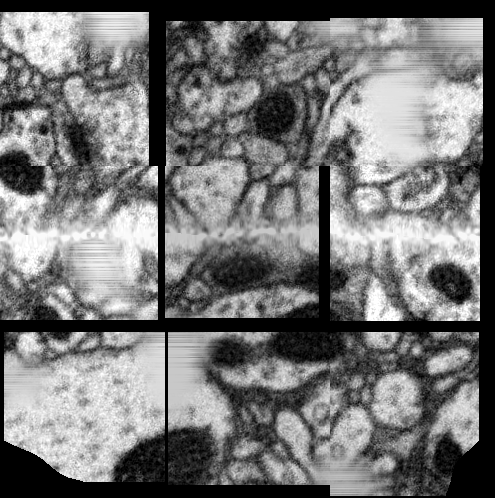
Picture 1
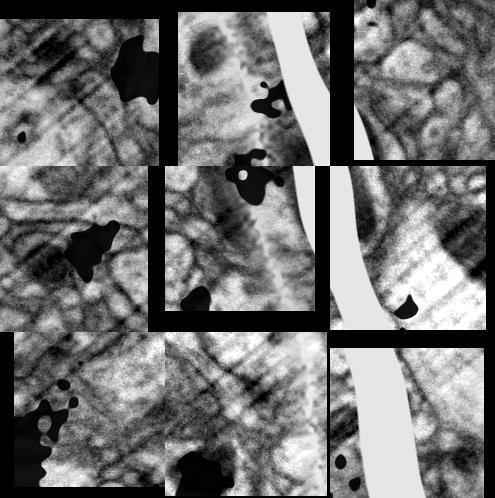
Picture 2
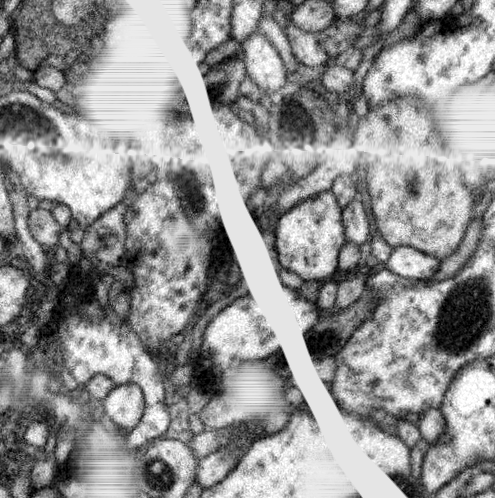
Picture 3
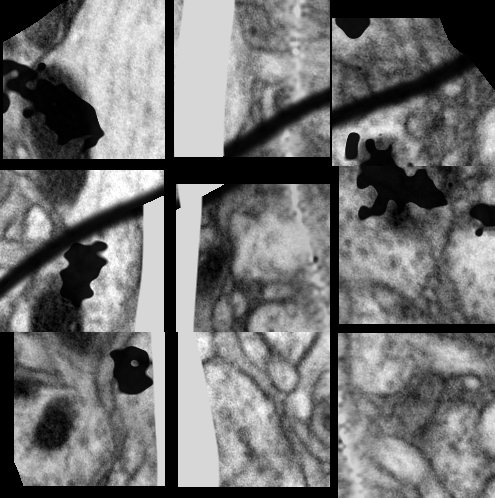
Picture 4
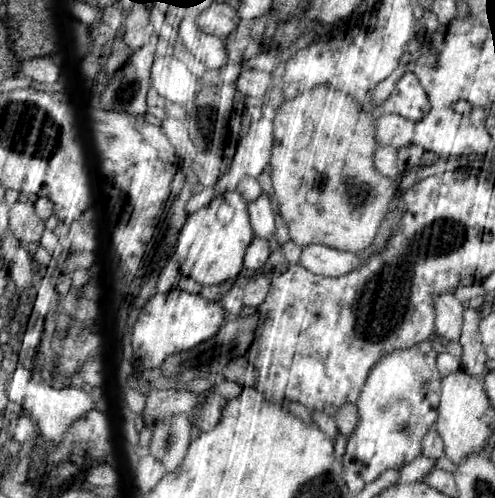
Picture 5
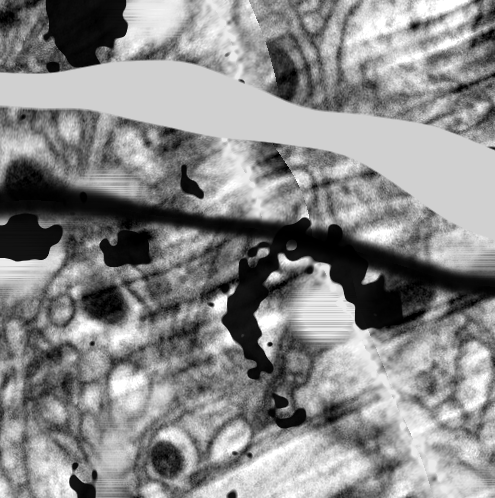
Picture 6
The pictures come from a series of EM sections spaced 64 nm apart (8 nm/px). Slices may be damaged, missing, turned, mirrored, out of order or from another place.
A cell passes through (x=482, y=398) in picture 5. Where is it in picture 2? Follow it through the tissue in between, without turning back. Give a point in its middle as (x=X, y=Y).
(x=407, y=63)

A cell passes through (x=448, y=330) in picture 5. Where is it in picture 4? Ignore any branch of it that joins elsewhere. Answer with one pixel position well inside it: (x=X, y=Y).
(x=29, y=350)

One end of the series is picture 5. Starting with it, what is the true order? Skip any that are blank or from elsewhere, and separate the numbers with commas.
5, 3, 4, 6, 1, 2

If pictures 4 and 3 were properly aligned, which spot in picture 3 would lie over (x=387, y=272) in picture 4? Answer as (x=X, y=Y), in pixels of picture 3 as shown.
(x=174, y=214)

